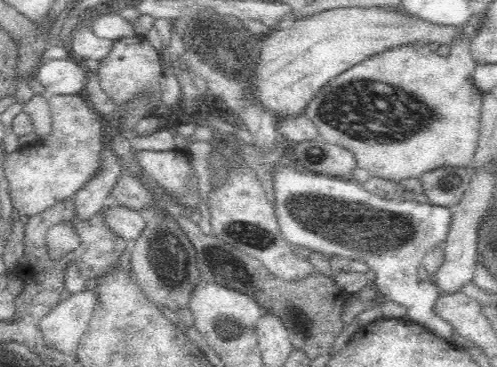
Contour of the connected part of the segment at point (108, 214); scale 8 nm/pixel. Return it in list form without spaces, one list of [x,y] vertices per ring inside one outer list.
[[[109,203],[101,209],[101,221],[113,235],[117,235],[117,239],[127,241],[131,245],[139,239],[145,229],[145,221],[141,219],[139,211],[131,211],[115,203]]]

